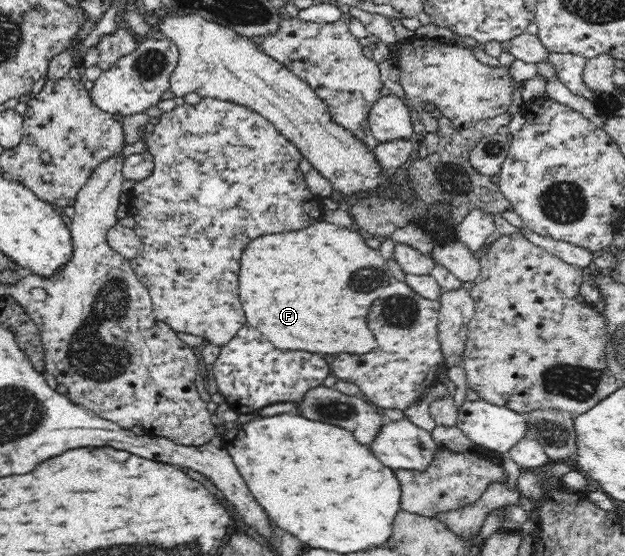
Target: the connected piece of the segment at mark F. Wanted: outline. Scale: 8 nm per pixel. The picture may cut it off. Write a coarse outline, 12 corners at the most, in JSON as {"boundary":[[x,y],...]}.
{"boundary":[[325,221],[245,248],[251,328],[281,350],[367,354],[394,282]]}

